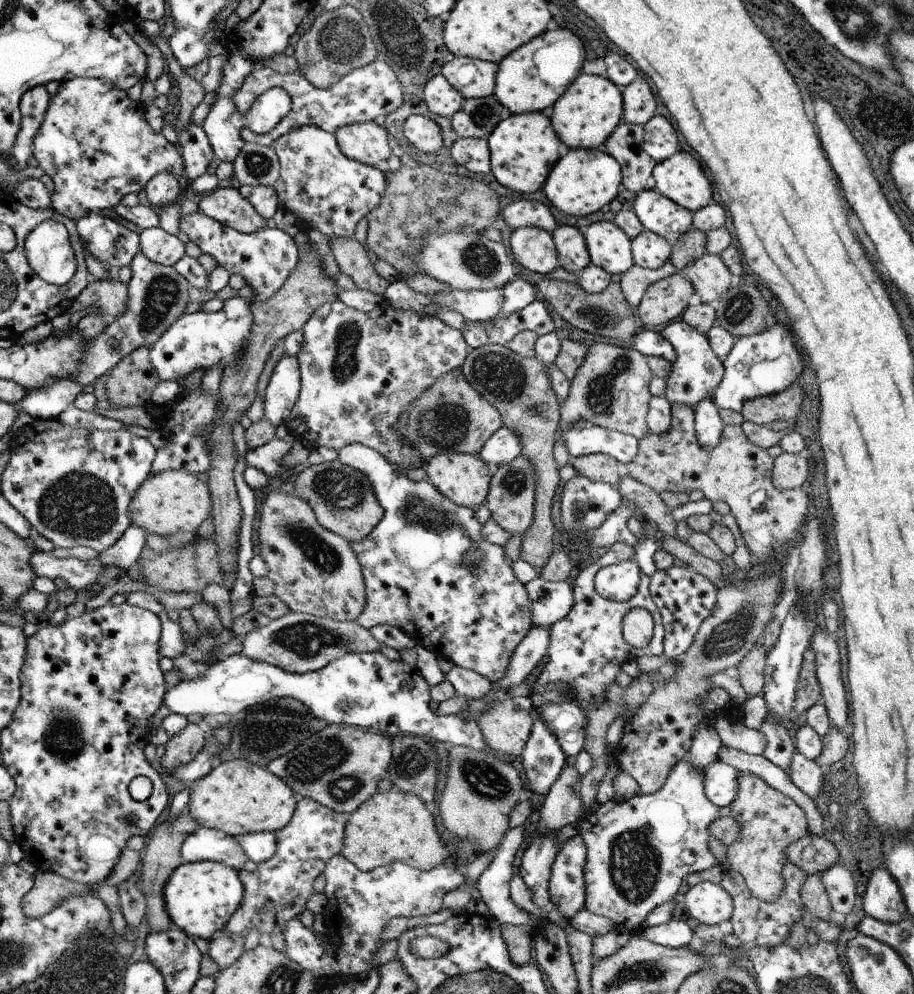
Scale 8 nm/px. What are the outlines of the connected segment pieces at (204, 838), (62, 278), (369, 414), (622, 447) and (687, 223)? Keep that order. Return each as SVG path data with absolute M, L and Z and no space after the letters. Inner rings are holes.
M199 827L184 840L181 859L185 863L215 861L241 869L248 858L233 838L220 830Z
M53 220L40 223L27 236L24 253L35 274L52 285L72 280L78 261L66 226Z
M341 301L320 306L302 332L306 336L306 344L296 357L301 388L285 422L294 440L308 444L311 450L326 448L334 452L359 443L376 450L399 468L424 468L419 451L403 442L397 419L439 377L460 368L465 362L470 349L464 341L463 332L446 325L438 317L395 310L386 302L364 313L345 306Z
M594 424L582 429L574 425L559 434L559 438L564 440L571 459L603 453L612 456L622 467L633 462L639 450L639 441L635 437Z
M656 189L642 190L642 193L636 195L632 208L634 208L635 216L640 220L645 230L658 234L671 246L678 241L678 238L686 235L693 228L693 213L665 198Z

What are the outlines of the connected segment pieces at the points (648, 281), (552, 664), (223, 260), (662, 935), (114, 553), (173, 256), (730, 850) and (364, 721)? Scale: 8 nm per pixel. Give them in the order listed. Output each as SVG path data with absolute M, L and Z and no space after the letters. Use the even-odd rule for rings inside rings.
M668 261L658 269L644 269L640 266L633 265L623 274L611 275L610 280L611 282L618 282L620 284L621 292L623 293L625 300L632 308L636 309L640 305L646 290L653 283L677 273L679 273L678 269Z
M617 541L610 546L606 554L600 559L575 574L573 578L573 606L570 613L549 628L548 664L534 684L530 698L534 707L548 703L562 703L579 701L585 707L597 707L605 701L607 687L615 682L622 666L629 661L635 661L641 656L663 656L663 639L665 631L663 621L654 605L649 592L651 578L642 575L636 595L628 601L615 602L604 599L595 592L595 575L604 567L634 557L634 548L624 542ZM634 608L648 610L653 616L655 628L653 638L644 649L629 646L623 638L622 622L624 616Z
M197 211L185 216L180 231L183 231L202 253L214 257L218 267L228 268L232 270L232 274L240 272L247 285L256 290L254 301L270 299L270 296L283 286L299 262L299 248L293 238L274 225L254 233L242 233Z
M676 918L666 924L643 929L642 936L656 945L674 949L686 947L695 937L690 926L686 922L676 920Z
M131 524L112 547L104 549L99 556L106 565L113 565L124 570L133 570L134 564L139 561L146 546L147 534L136 524Z
M160 227L144 229L139 236L139 253L146 255L151 262L166 267L173 265L185 256L185 245Z
M737 772L737 794L730 810L739 823L739 840L727 847L726 867L738 872L749 892L765 902L775 901L783 893L783 869L787 864L786 848L809 833L807 819L788 796L781 794L754 774Z
M380 652L345 653L343 656L332 660L330 664L321 670L308 673L291 673L281 670L278 666L263 661L253 660L242 654L234 654L226 660L218 660L207 673L203 673L194 679L181 680L174 688L168 688L166 701L163 706L171 713L179 713L184 717L197 713L198 715L215 715L226 713L239 714L258 704L274 702L276 698L292 698L306 706L310 713L328 725L346 724L360 729L370 729L380 732L390 738L400 735L427 734L436 741L451 743L462 747L472 748L476 751L488 750L485 739L478 723L474 720L466 720L459 714L436 716L430 709L428 682L424 680L416 668L399 660L388 660Z

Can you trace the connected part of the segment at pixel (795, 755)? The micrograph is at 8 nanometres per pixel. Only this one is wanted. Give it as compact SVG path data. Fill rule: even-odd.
M789 751L792 758L790 771L786 771L790 781L809 798L816 799L822 792L824 786L825 768L819 766L818 762L809 760L800 752Z

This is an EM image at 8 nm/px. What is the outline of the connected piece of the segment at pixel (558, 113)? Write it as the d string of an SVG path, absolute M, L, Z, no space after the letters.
M580 74L553 108L551 126L562 143L569 149L599 149L612 135L623 116L623 97L609 79Z

